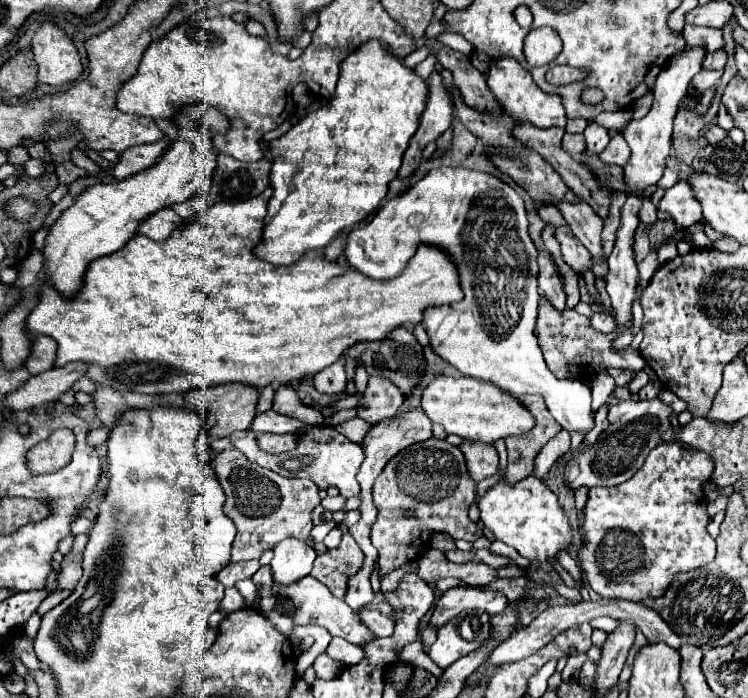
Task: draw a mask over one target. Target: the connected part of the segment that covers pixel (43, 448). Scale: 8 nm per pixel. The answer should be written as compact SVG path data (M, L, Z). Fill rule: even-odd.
M57 429L45 441L27 451L27 467L33 475L45 475L63 469L71 461L75 435L71 429Z

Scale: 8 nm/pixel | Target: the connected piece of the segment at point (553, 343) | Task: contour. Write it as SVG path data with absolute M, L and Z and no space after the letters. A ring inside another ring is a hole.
M541 299L539 319L537 319L537 325L535 325L535 335L539 339L539 347L543 351L545 363L547 363L549 371L555 377L589 381L597 369L642 370L646 365L646 361L641 359L639 350L634 350L631 347L626 347L620 351L613 349L615 337L622 332L623 329L609 333L609 335L597 333L595 329L591 329L591 323L589 323L587 317L583 317L577 311L571 311L571 309L565 309L565 313L555 313L555 309L551 309L551 305L547 305L547 301Z

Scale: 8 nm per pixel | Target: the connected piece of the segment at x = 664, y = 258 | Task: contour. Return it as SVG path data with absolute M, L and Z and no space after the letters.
M669 239L669 243L663 243L661 249L657 251L659 253L659 263L667 263L671 257L677 257L677 239Z

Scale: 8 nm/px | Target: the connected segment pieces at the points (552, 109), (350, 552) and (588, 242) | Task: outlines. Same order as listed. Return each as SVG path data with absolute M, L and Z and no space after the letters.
M507 57L507 59L499 59L499 61L491 63L489 73L487 73L487 85L495 93L495 97L499 97L499 103L507 109L507 115L511 115L513 119L531 121L533 125L539 125L541 129L547 129L547 127L564 128L567 125L561 97L541 91L535 85L529 69L519 65L515 59Z
M343 533L343 541L337 549L329 549L315 559L311 575L341 599L347 591L347 577L355 573L361 563L363 551L359 549L359 545L355 545L355 539L349 533Z
M581 201L579 205L559 205L559 211L563 213L567 225L575 233L575 237L587 247L591 253L593 261L603 261L603 245L601 245L601 229L603 229L603 219L585 203Z

